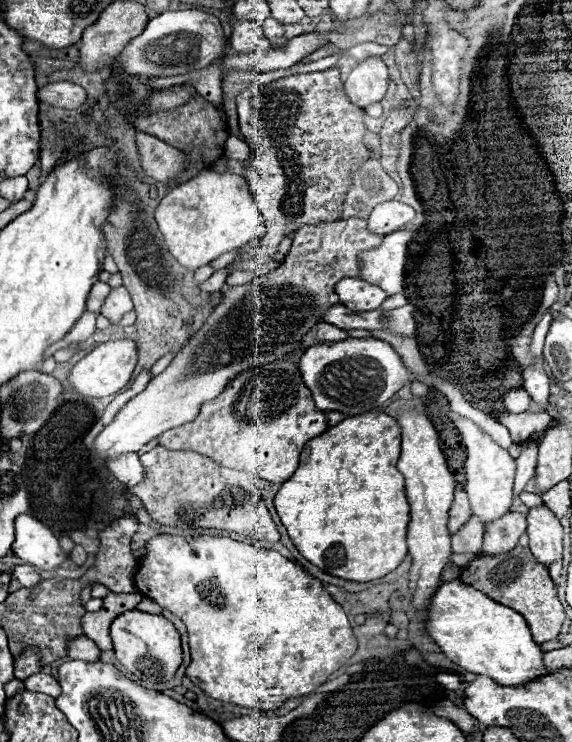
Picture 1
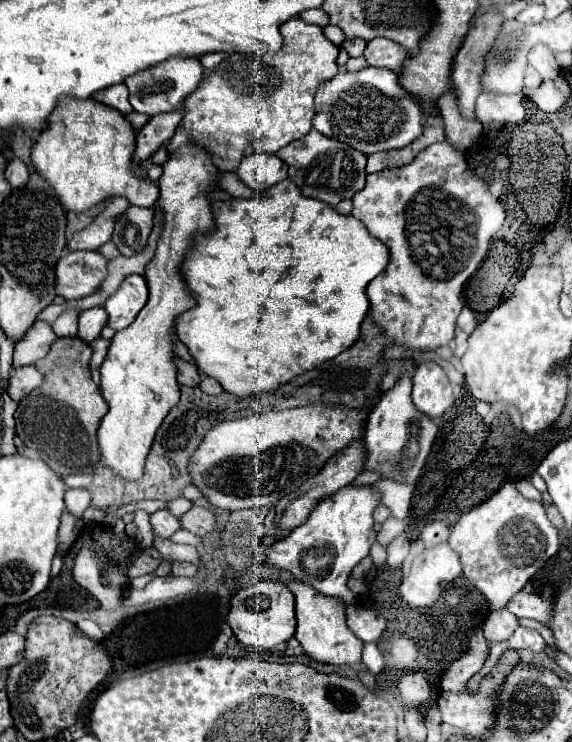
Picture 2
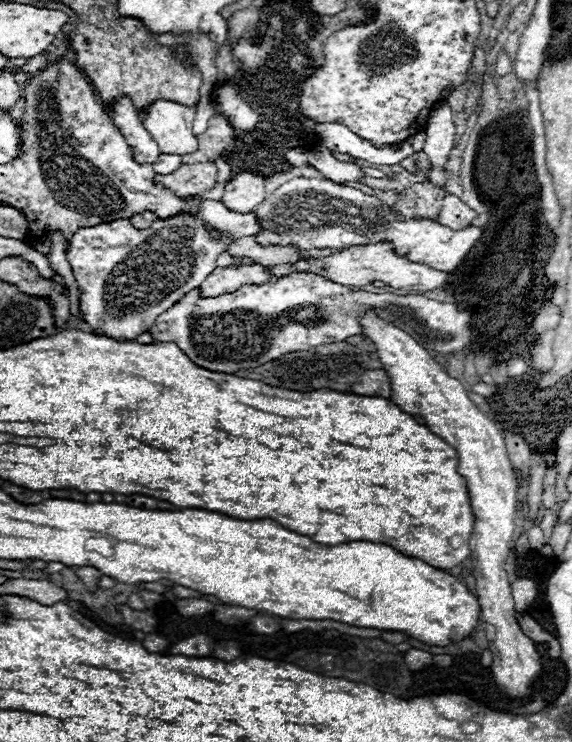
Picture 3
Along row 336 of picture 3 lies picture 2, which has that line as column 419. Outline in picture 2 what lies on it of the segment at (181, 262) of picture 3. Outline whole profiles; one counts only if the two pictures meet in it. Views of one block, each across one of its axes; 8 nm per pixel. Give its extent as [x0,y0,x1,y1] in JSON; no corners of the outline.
[314,66,424,154]

